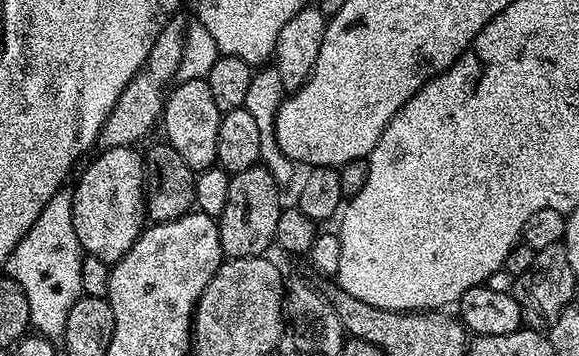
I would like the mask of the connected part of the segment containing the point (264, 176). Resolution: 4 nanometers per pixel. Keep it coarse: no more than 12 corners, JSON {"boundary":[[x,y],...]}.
{"boundary":[[263,164],[230,176],[218,219],[225,258],[273,248],[282,210]]}

